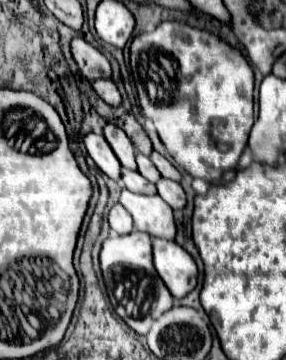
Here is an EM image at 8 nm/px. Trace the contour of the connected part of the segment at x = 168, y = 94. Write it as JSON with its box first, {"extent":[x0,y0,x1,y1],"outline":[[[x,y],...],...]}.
{"extent":[131,19,255,183],"outline":[[[177,19],[163,21],[155,31],[141,33],[131,43],[131,75],[143,115],[153,121],[169,155],[193,177],[217,183],[227,169],[235,169],[253,127],[255,75],[237,47],[227,45],[209,31]]]}

